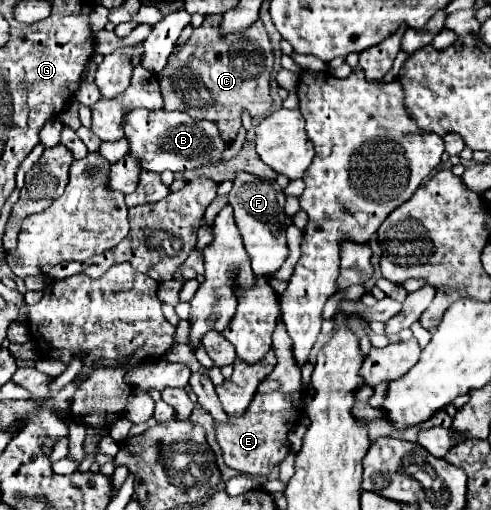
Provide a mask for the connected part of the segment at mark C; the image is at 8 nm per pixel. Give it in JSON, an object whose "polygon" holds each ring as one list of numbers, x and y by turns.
{"polygon":[[207,16,199,28,193,28,185,44,173,48,167,66,159,74,163,110,181,110,195,120,211,120,219,126,221,136,233,142,241,128,241,114,247,110,253,118,267,116,271,110,271,72,273,46,261,20,243,34,219,36,223,16]]}

